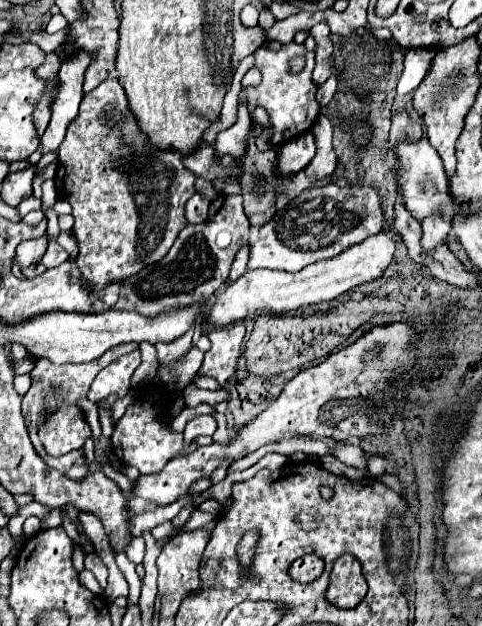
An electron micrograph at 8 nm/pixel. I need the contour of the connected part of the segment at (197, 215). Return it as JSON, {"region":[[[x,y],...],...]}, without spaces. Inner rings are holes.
{"region":[[[195,193],[187,205],[185,205],[185,217],[189,223],[203,223],[207,219],[207,211],[209,211],[209,205],[211,205],[211,199],[201,195],[201,193]]]}

